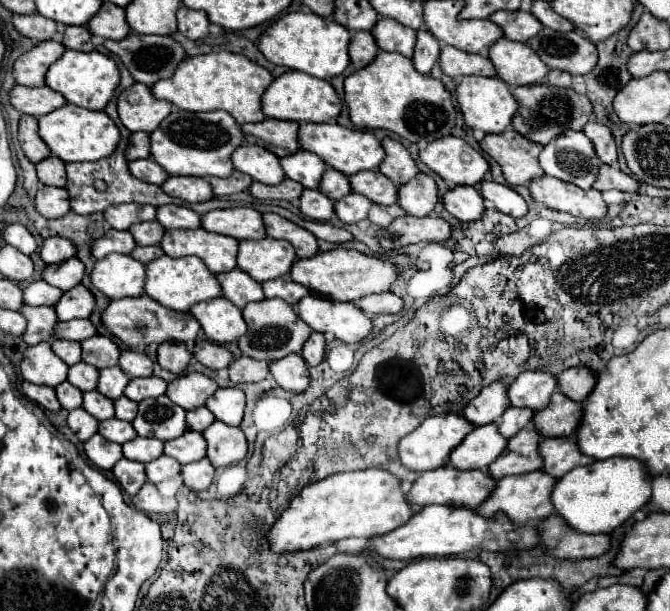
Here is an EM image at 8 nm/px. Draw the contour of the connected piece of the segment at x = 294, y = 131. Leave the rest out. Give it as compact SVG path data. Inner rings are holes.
M264 119L262 123L244 123L244 135L262 139L269 151L279 158L300 151L298 143L298 123L296 121L280 121L280 119Z

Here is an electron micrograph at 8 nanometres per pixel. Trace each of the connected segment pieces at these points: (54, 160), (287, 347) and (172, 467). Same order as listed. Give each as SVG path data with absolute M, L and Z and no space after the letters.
M50 155L44 161L40 161L36 165L36 171L38 171L38 179L44 185L54 185L54 187L66 185L66 165L56 155Z
M262 299L258 303L248 303L242 309L242 313L250 327L250 333L240 337L238 345L240 345L242 353L252 359L276 361L290 353L300 353L300 349L304 347L304 341L312 333L312 329L308 329L308 325L304 325L304 321L300 321L300 317L296 317L294 307L290 303L286 303L284 299Z
M162 455L156 461L146 463L146 473L148 473L150 483L160 483L164 479L178 477L180 469L182 469L182 465L178 461L174 461L172 457L168 457L168 455Z

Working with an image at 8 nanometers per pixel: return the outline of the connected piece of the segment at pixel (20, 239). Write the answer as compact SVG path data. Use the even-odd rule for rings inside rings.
M16 223L16 225L8 225L8 227L4 229L4 239L6 239L6 243L10 243L12 247L20 249L24 255L32 255L32 253L36 251L36 247L38 247L34 235L32 235L24 225L18 225L18 223Z

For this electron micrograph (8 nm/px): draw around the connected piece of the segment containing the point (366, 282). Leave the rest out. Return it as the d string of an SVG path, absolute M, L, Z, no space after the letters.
M336 247L332 251L320 251L310 259L298 259L290 271L292 281L308 287L312 293L324 295L334 301L358 301L366 295L390 291L390 287L398 281L400 271L390 259L382 259L376 255L364 255L356 249Z

